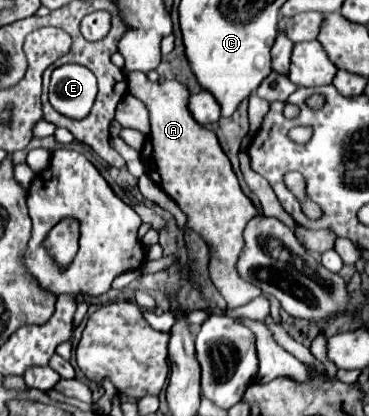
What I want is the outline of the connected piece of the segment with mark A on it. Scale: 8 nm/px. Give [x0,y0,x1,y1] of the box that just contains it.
[127,72,261,308]

